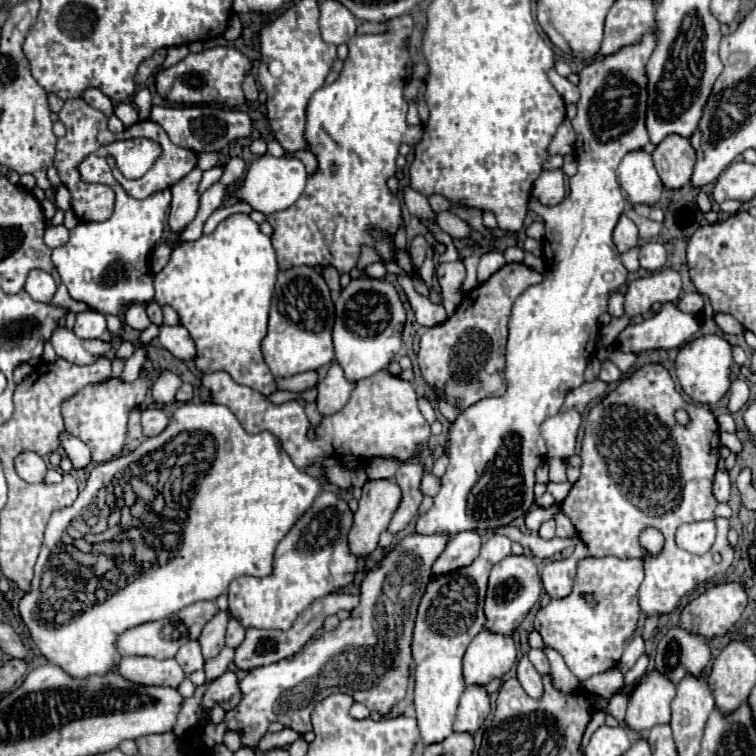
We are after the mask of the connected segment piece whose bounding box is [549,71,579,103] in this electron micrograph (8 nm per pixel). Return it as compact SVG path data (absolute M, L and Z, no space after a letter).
M549 71L549 79L551 79L553 87L561 93L565 103L577 103L579 101L579 91L577 91L577 87L569 79L561 77L557 71Z

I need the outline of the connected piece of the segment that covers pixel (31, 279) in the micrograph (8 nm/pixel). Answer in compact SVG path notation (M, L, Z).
M33 269L27 277L27 283L25 283L25 291L31 295L31 299L35 301L43 301L43 303L49 303L57 291L57 285L51 277L51 273L47 271L41 271L41 269Z

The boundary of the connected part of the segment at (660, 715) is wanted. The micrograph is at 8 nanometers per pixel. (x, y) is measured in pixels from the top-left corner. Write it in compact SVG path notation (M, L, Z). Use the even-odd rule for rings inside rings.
M647 673L629 697L625 725L637 733L647 733L655 725L669 723L669 705L675 697L675 685L661 673Z

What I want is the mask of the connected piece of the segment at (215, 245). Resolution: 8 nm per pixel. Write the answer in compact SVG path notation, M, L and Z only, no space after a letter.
M245 213L229 215L221 221L211 235L203 235L197 241L183 243L171 253L169 263L155 275L155 301L159 305L169 305L179 313L179 323L187 327L195 345L197 357L195 365L201 373L227 371L237 383L251 387L253 391L261 391L263 395L271 395L277 391L273 383L273 375L263 361L261 341L267 335L267 317L271 295L277 279L277 257L271 243L261 227Z

